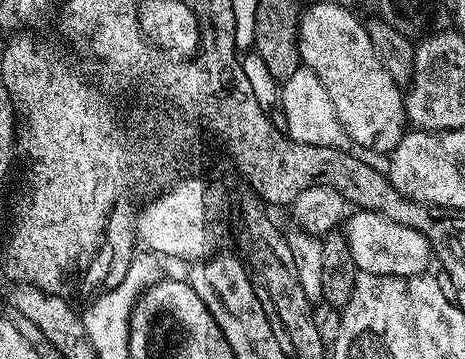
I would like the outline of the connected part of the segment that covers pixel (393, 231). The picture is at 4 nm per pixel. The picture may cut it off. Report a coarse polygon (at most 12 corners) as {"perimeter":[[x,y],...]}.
{"perimeter":[[383,214],[344,225],[358,272],[420,276],[427,237]]}

